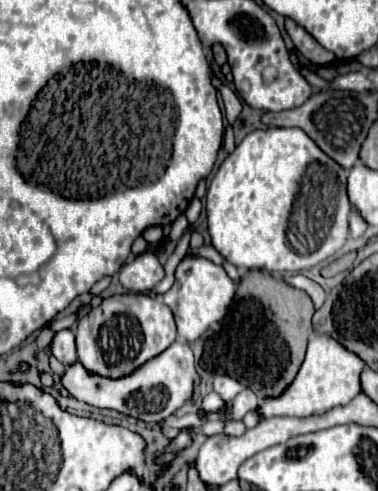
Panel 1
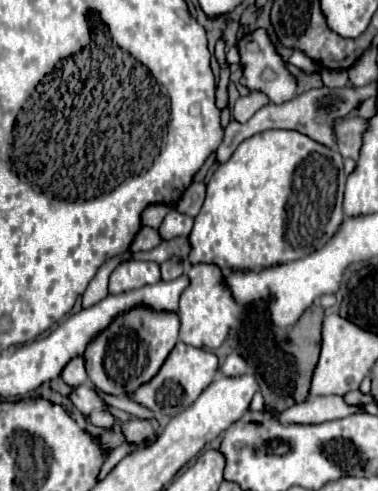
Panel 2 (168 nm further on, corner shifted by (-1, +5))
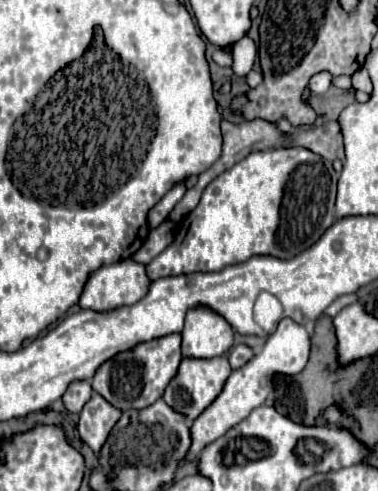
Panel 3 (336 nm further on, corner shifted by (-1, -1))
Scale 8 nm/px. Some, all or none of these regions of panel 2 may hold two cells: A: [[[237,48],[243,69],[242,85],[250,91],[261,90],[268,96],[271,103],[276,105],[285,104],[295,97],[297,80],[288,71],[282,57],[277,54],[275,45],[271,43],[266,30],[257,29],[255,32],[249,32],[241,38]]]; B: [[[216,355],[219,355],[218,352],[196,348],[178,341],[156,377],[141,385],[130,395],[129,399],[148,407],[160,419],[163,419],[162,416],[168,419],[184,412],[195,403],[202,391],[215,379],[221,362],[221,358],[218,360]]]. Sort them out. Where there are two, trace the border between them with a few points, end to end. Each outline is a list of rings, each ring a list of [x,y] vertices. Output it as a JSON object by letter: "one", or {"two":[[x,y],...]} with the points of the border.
{"A":"one","B":"one"}

